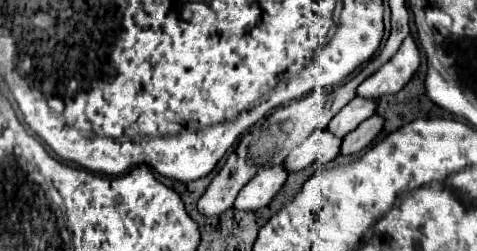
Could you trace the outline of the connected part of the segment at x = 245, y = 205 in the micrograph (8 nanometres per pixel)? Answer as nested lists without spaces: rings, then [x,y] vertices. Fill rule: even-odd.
[[[284,165],[260,169],[254,175],[254,179],[248,185],[242,187],[240,195],[236,197],[234,207],[242,209],[242,211],[250,211],[250,209],[258,209],[258,207],[268,205],[272,201],[272,197],[284,185],[286,177],[288,177],[288,171],[286,171]]]

